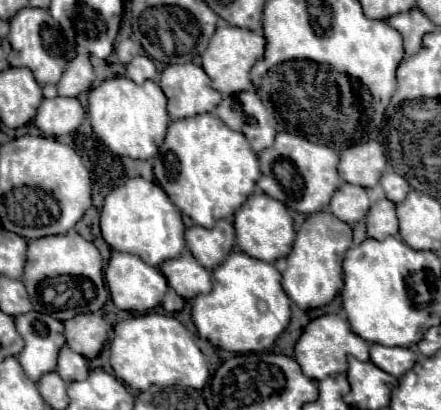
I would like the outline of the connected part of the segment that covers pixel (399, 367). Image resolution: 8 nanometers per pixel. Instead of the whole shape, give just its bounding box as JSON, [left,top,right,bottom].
[371,344,417,378]

